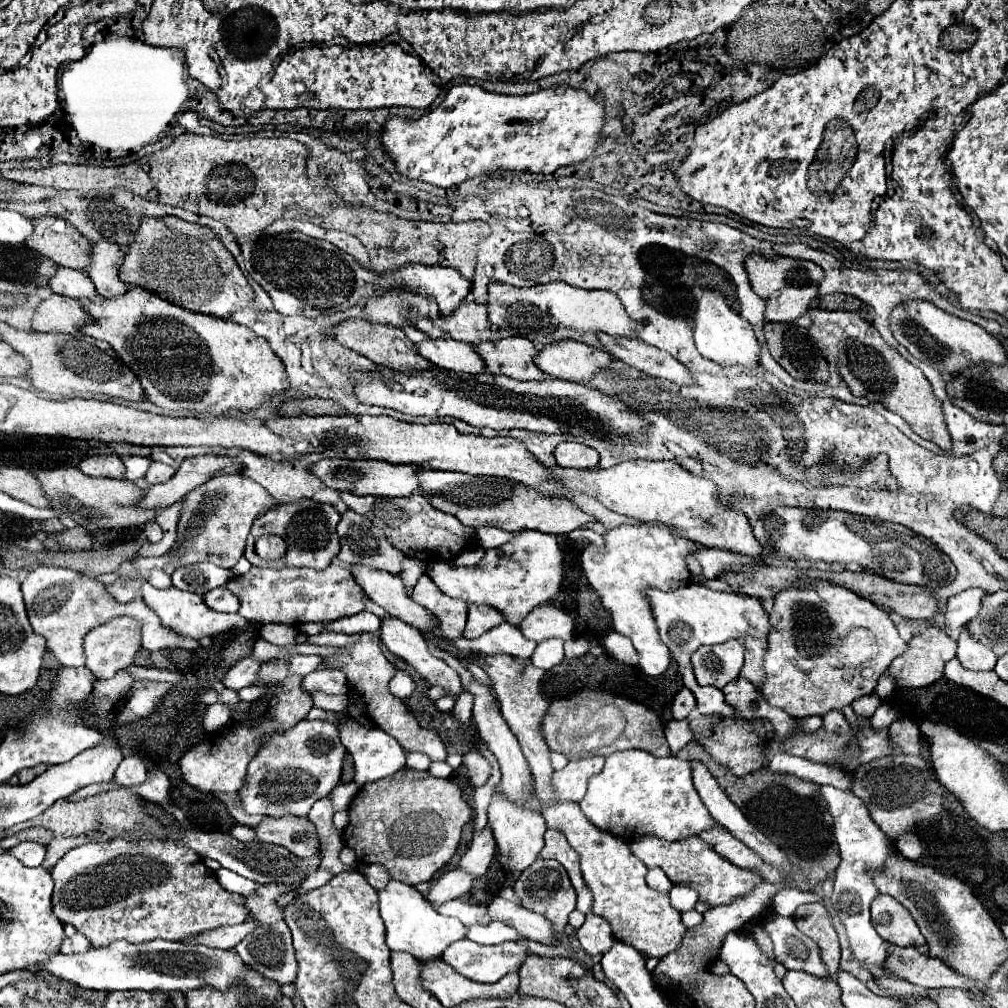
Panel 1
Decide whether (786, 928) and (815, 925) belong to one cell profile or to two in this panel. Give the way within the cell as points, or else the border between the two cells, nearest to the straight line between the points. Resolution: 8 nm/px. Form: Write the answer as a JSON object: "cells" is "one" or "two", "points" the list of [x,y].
{"cells":"two","points":[[793,917],[798,929],[812,941],[816,942],[820,950],[820,957],[826,964],[830,977]]}

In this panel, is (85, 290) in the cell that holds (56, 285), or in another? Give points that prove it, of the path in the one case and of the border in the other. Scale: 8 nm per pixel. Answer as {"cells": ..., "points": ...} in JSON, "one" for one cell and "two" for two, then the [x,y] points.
{"cells":"one","points":[[67,281]]}

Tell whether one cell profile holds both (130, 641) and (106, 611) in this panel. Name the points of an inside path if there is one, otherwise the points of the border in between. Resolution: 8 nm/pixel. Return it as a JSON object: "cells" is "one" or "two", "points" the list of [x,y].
{"cells":"two","points":[[85,668],[83,642],[86,635],[93,631],[94,627],[109,623],[112,619],[126,616],[135,619],[135,622],[139,622],[142,649]]}

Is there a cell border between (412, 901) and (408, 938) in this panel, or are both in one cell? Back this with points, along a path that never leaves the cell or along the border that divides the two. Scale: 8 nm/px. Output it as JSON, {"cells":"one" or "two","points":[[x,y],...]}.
{"cells":"one","points":[[410,920]]}

